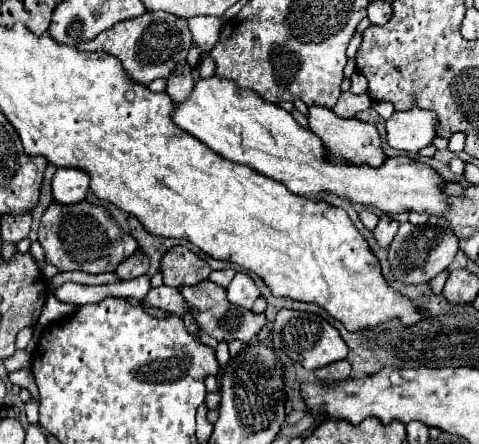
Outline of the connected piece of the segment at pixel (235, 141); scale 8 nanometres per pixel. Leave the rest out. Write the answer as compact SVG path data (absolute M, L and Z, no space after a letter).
M217 76L201 78L187 102L175 108L173 122L199 138L221 158L251 166L259 174L285 184L285 188L297 196L313 196L321 190L329 190L351 202L369 204L391 214L411 210L419 214L443 214L449 210L449 196L445 194L449 180L435 168L409 156L387 158L379 168L335 162L323 148L323 142L311 130L301 128L289 112L265 102L257 92L237 86L233 80L219 80Z

